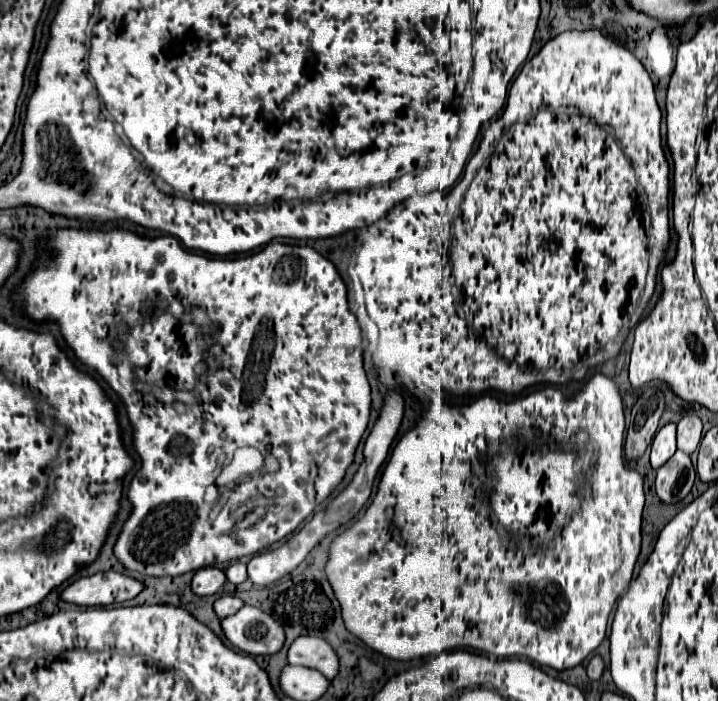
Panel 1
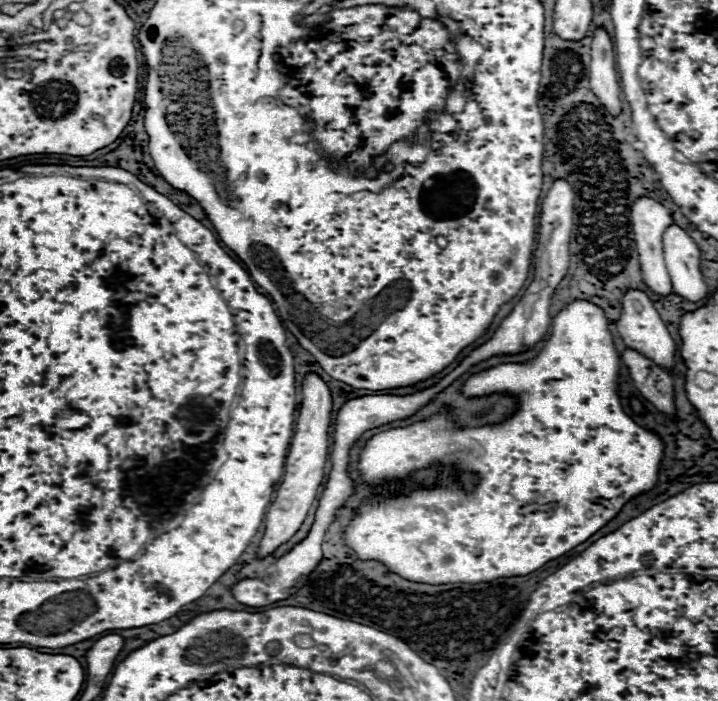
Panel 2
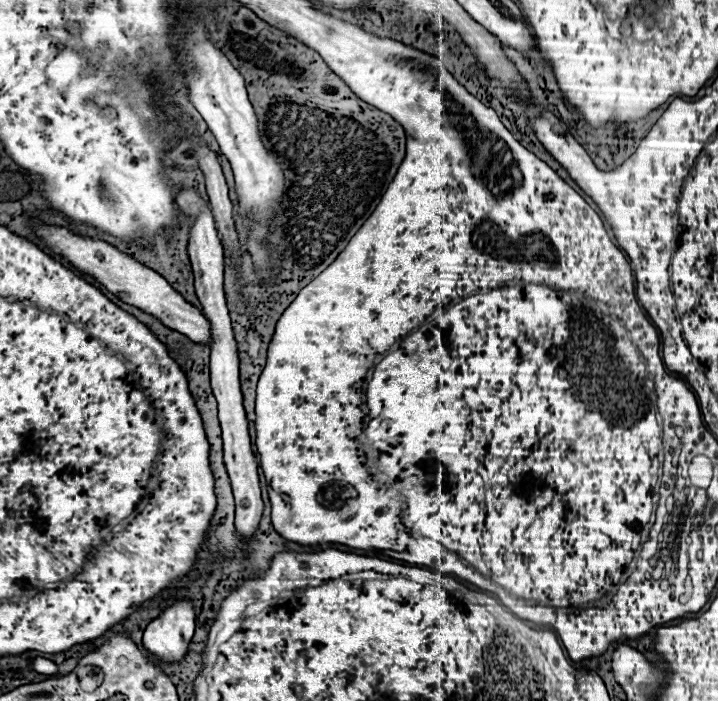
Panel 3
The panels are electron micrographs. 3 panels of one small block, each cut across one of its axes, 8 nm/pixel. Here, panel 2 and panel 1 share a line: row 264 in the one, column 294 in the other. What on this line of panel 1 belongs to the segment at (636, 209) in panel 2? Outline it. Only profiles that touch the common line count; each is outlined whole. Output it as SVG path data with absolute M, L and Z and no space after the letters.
M300 636L292 642L288 650L288 664L294 666L306 666L322 672L328 680L332 680L338 674L338 656L324 642L324 638L316 636Z

